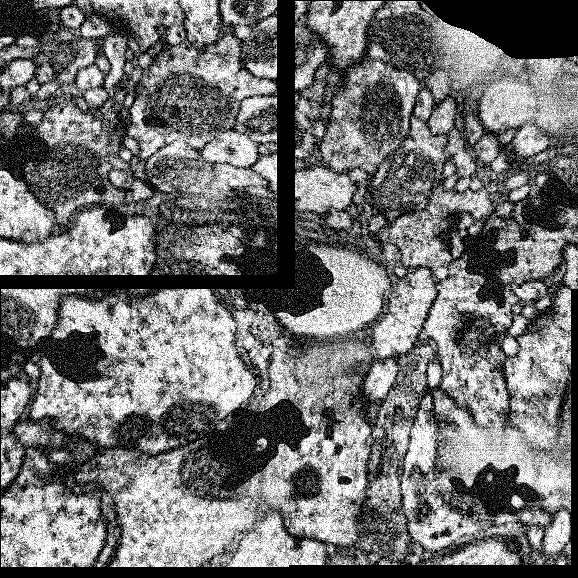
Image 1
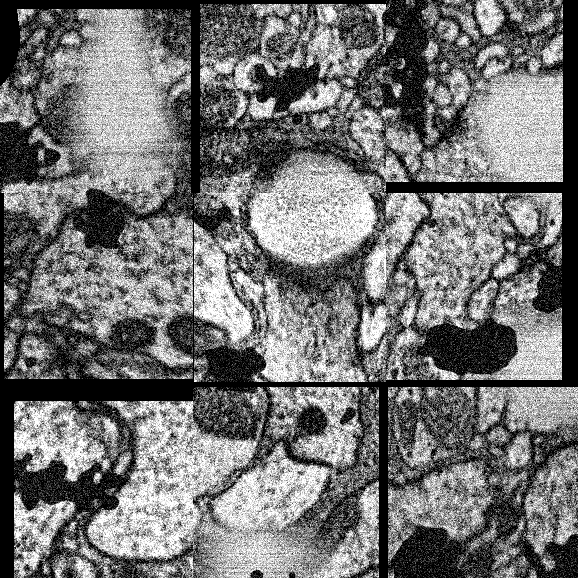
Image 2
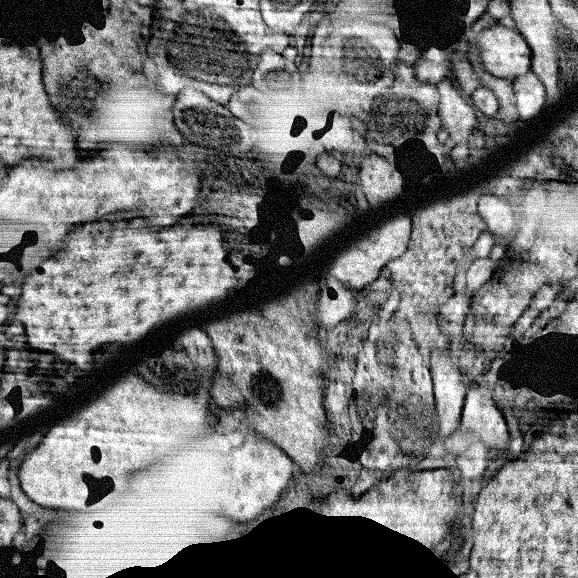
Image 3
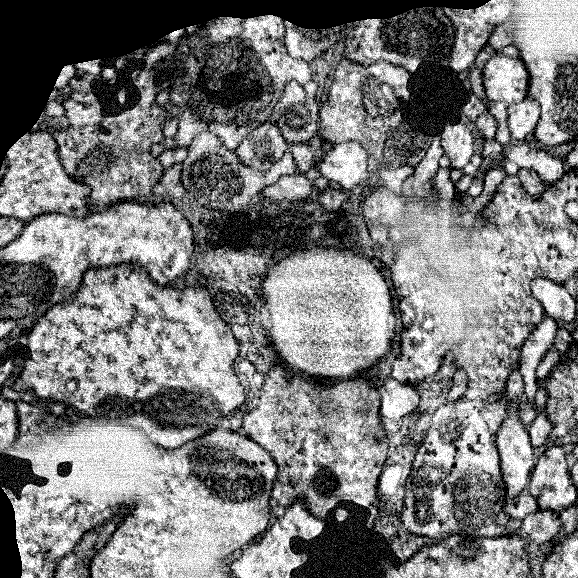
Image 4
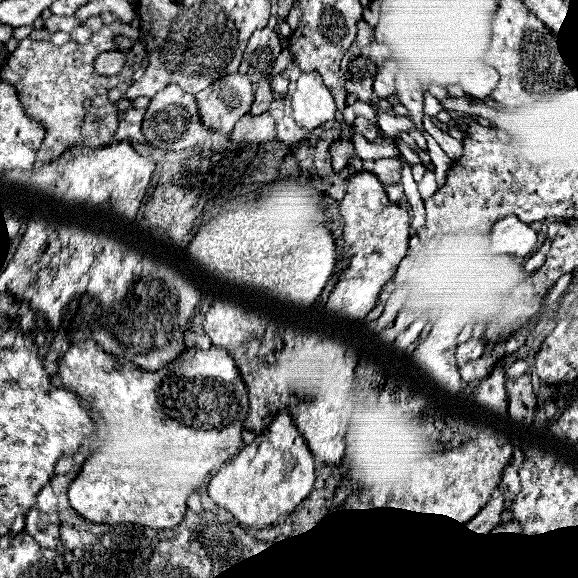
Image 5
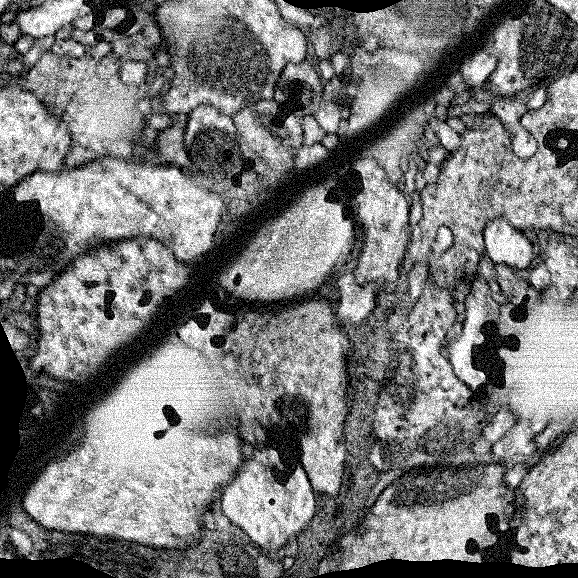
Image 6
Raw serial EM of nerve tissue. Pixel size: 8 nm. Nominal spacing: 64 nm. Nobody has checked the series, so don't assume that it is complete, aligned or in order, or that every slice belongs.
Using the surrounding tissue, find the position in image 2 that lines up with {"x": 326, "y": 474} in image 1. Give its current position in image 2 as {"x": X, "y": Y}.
{"x": 325, "y": 414}

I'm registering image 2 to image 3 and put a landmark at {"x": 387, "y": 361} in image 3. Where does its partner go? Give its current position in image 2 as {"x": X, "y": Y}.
{"x": 414, "y": 363}

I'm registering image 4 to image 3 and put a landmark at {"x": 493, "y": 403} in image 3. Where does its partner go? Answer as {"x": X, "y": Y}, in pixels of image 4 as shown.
{"x": 564, "y": 472}

